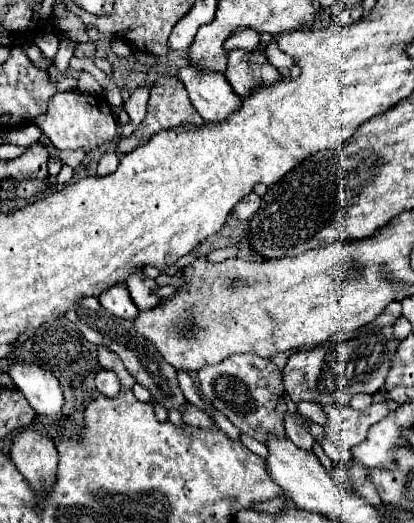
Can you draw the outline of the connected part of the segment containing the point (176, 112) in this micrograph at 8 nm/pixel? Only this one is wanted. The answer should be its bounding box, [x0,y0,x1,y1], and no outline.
[118,75,204,153]

